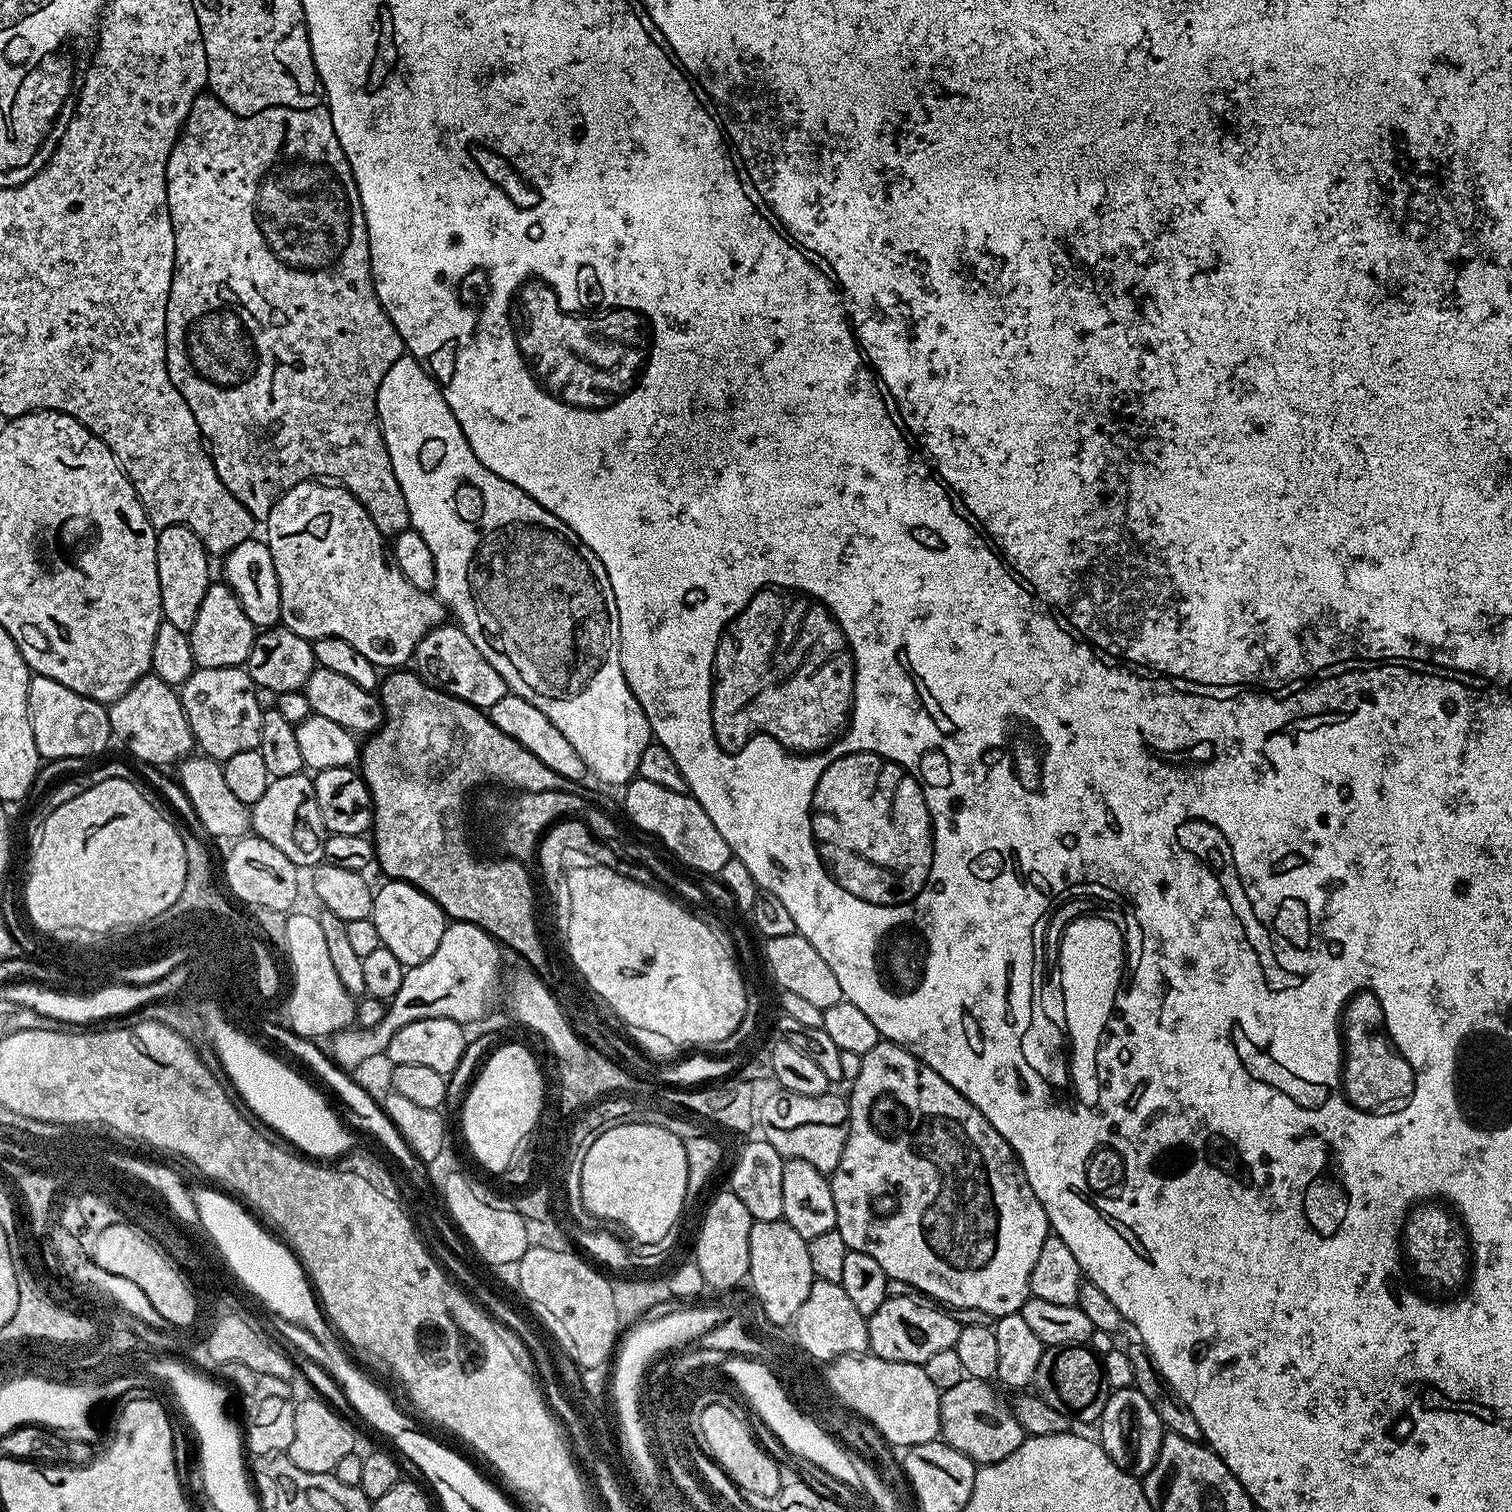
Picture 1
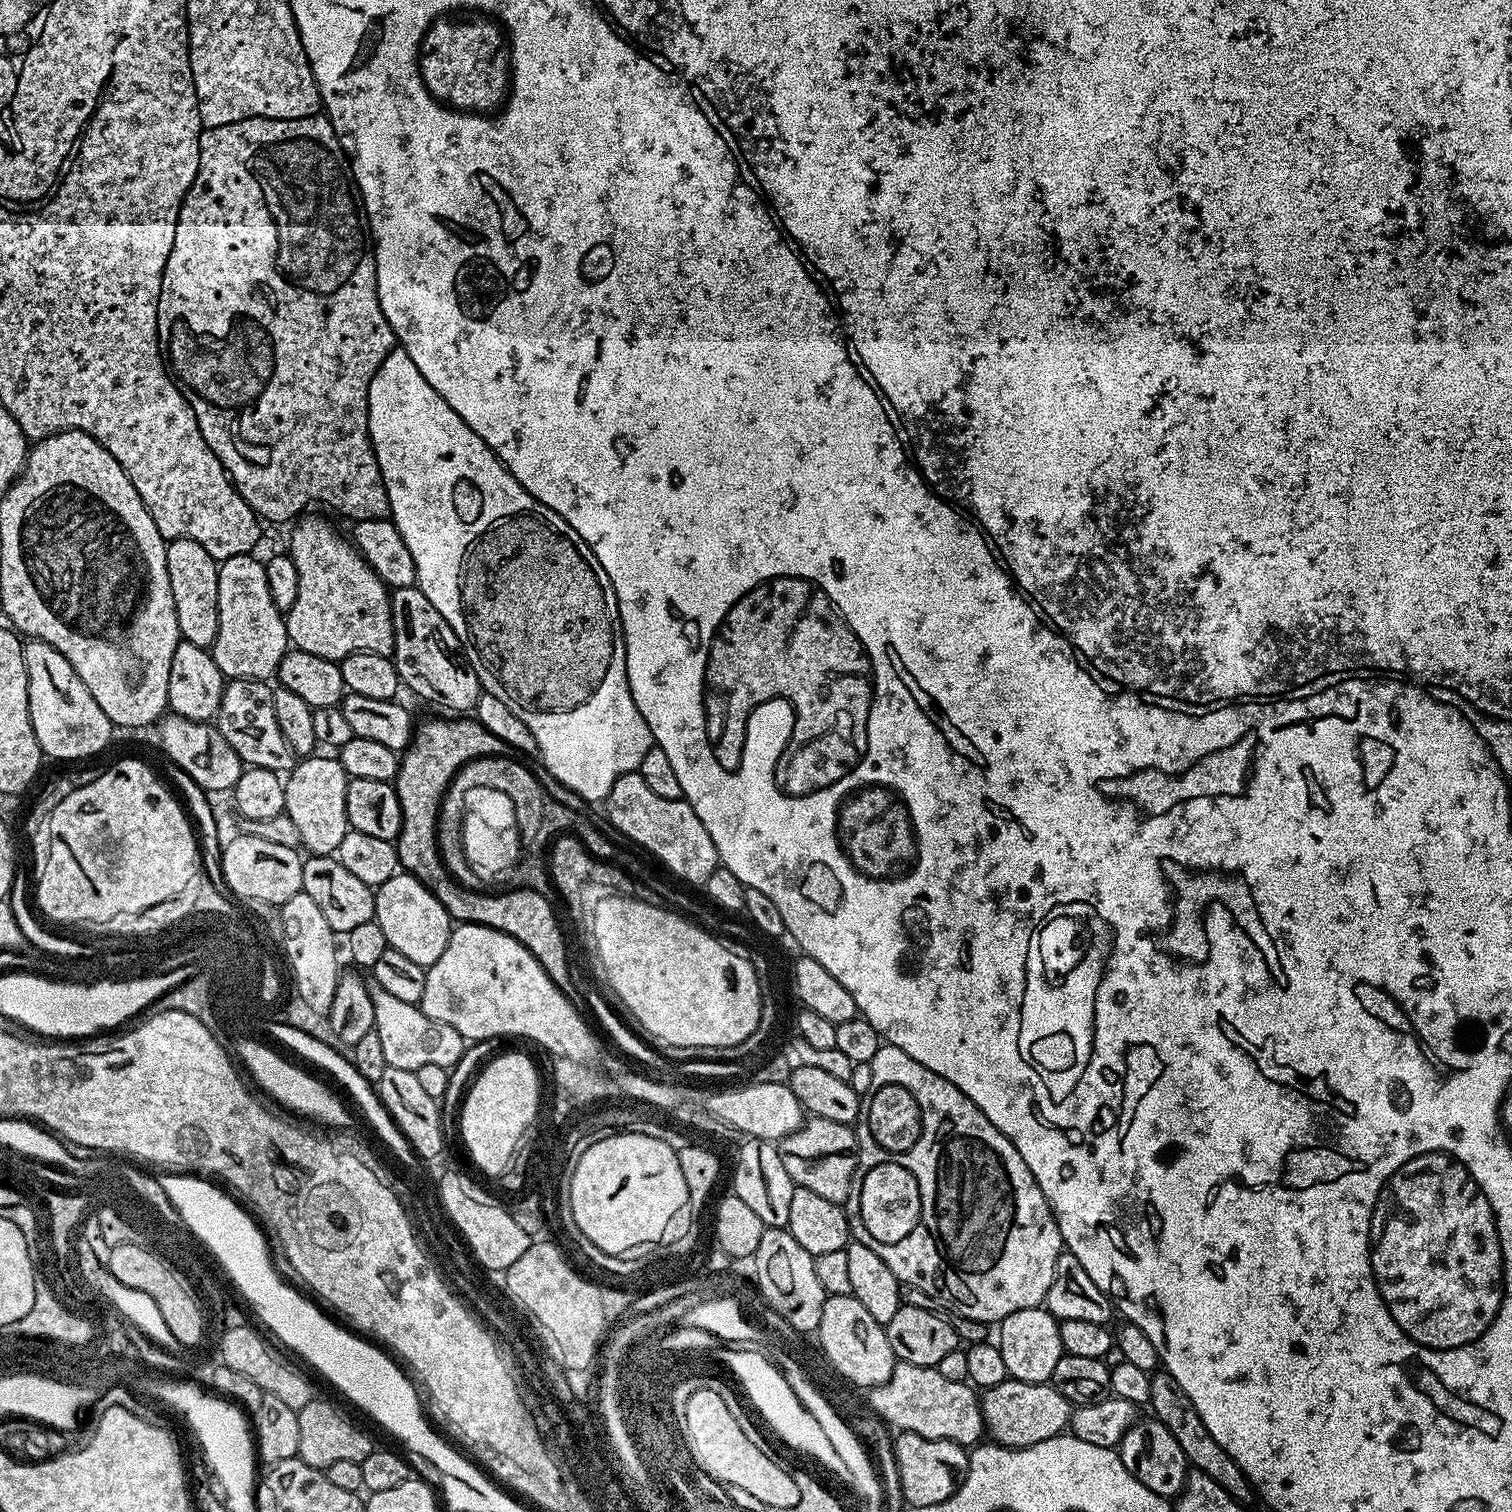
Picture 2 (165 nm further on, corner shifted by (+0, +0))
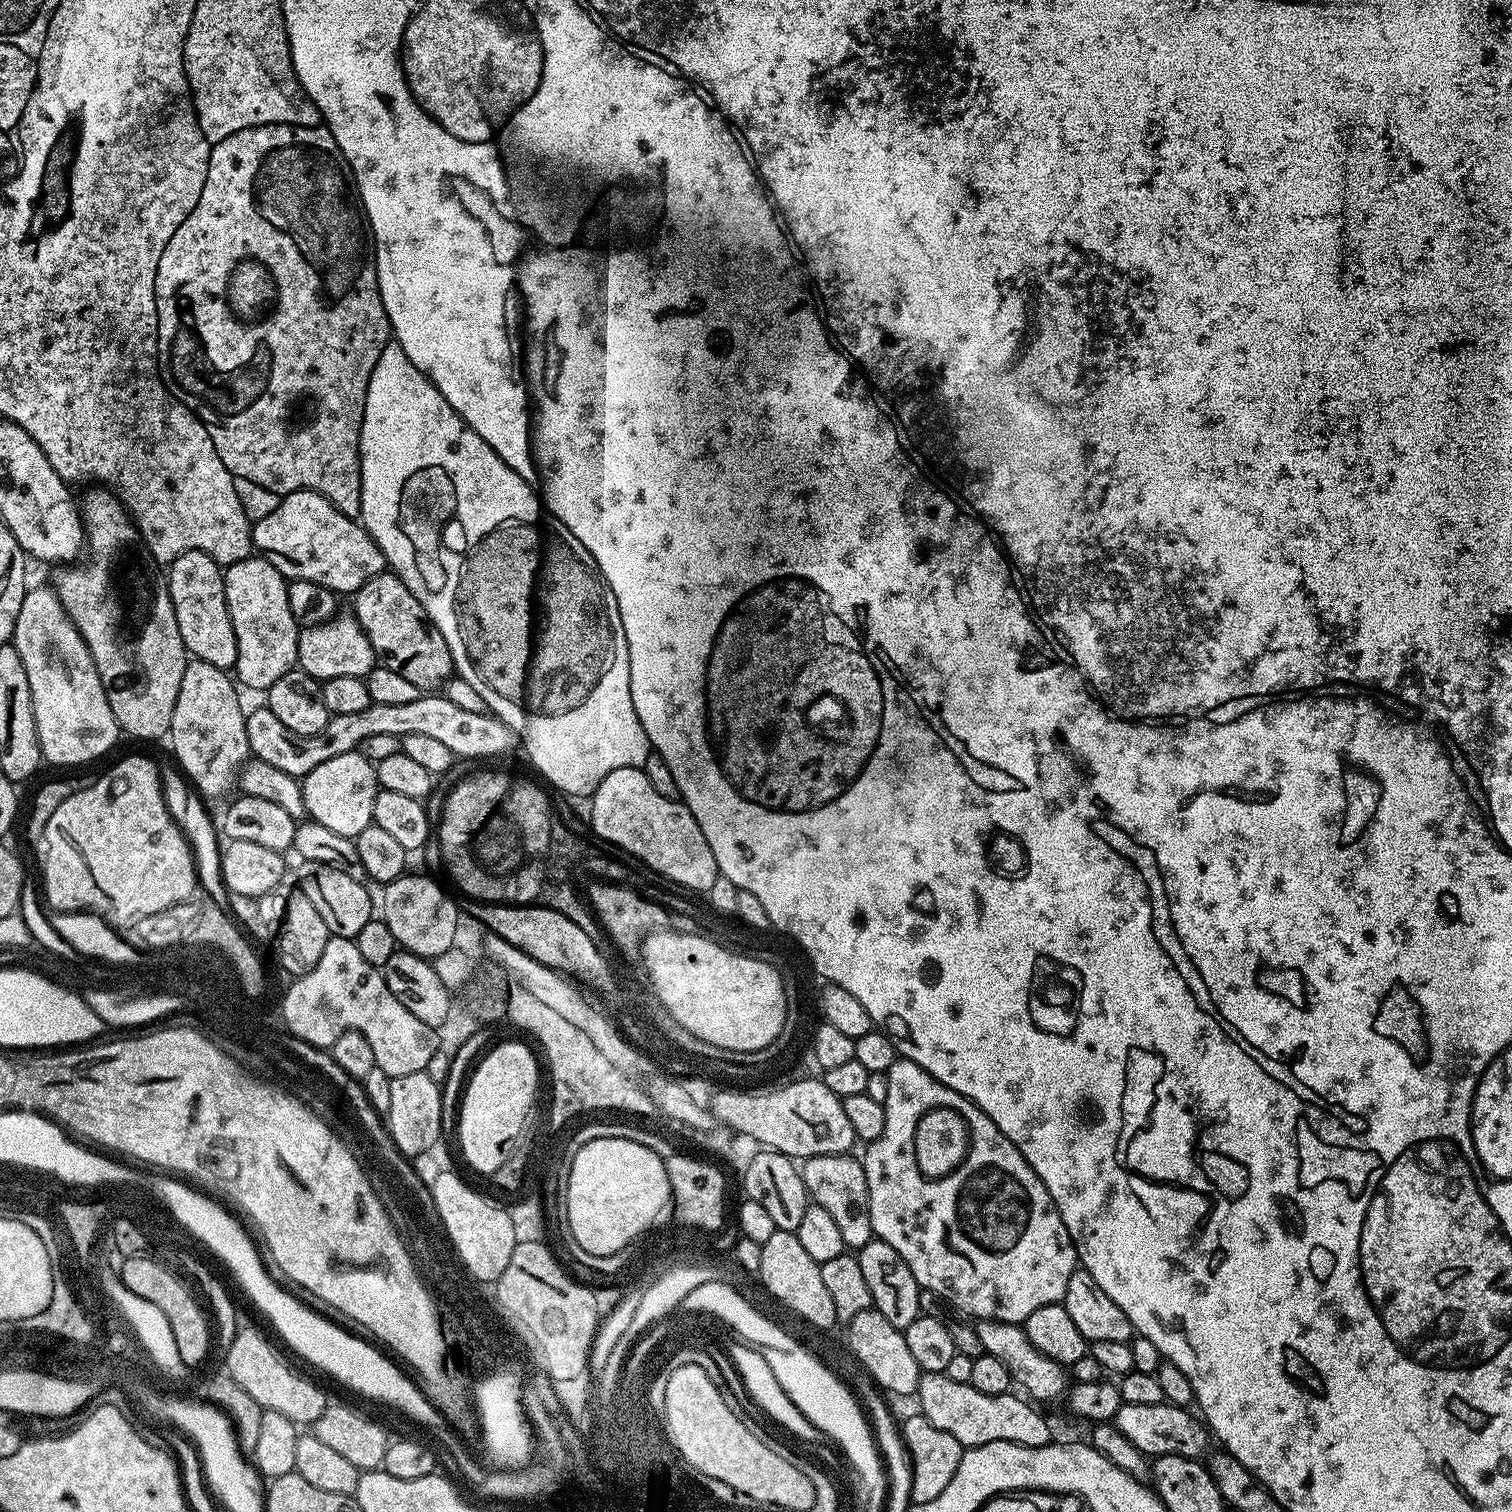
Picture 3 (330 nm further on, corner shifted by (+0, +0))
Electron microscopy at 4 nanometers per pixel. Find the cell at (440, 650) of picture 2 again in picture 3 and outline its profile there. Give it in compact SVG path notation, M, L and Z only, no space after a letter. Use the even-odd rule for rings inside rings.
M385 570L370 578L354 593L351 600L351 611L362 626L366 638L370 638L370 646L383 667L394 670L394 674L402 674L406 682L418 686L424 694L443 689L453 679L454 669L446 638L442 638L440 631L428 619L422 602L410 594L395 572Z

